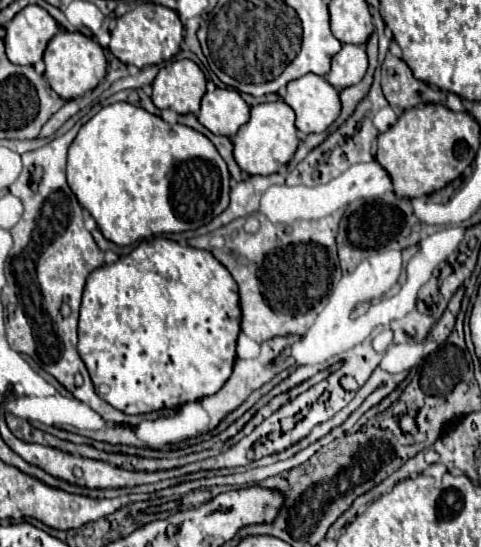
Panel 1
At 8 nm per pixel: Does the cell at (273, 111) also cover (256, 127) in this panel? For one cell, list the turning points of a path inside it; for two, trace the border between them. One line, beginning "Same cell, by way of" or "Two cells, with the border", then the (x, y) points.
Same cell, by way of (261, 116)

